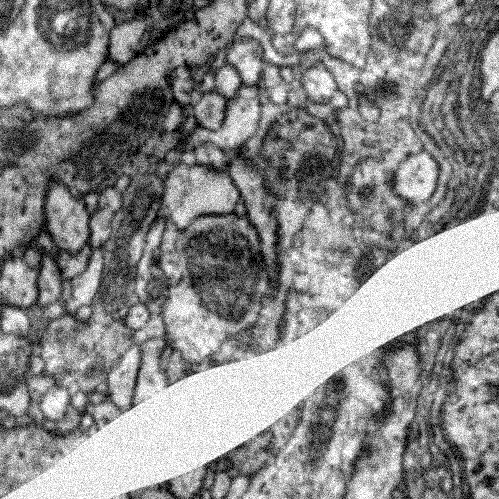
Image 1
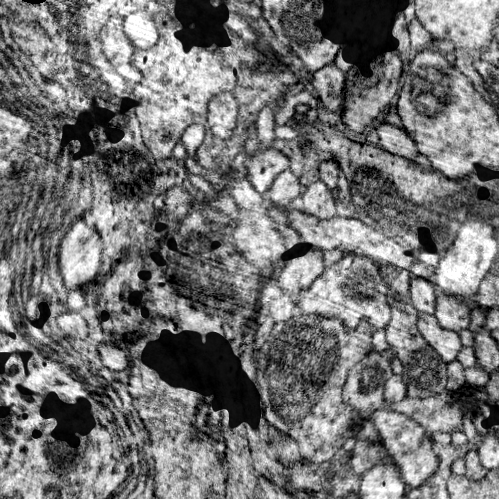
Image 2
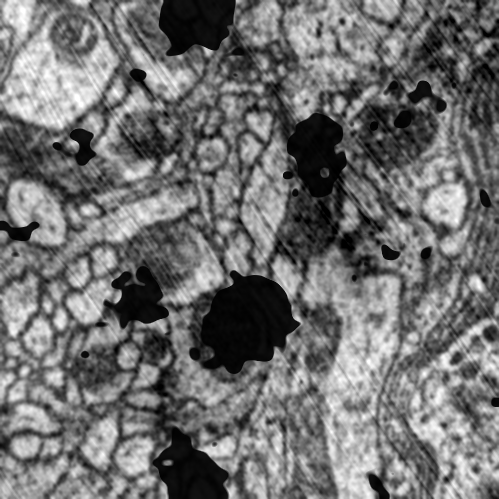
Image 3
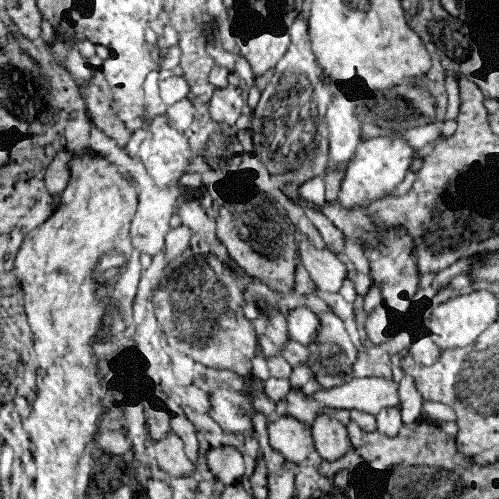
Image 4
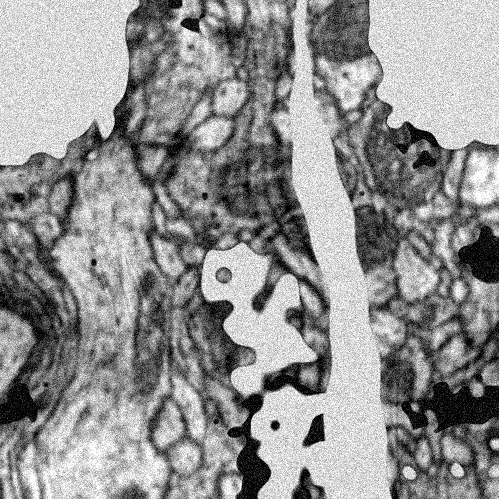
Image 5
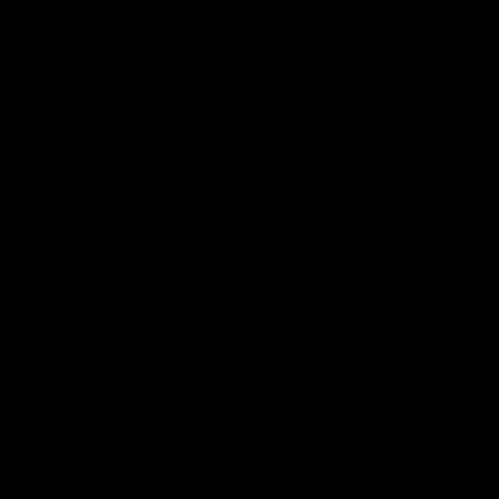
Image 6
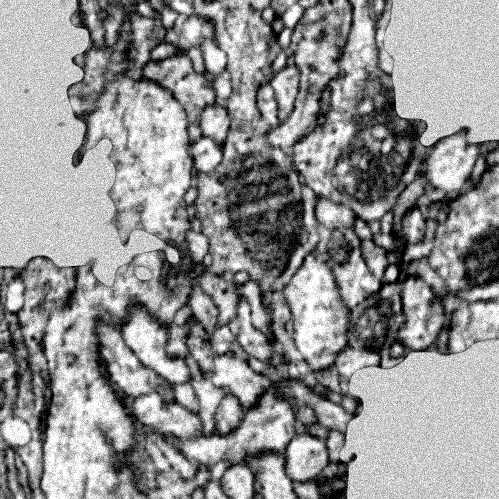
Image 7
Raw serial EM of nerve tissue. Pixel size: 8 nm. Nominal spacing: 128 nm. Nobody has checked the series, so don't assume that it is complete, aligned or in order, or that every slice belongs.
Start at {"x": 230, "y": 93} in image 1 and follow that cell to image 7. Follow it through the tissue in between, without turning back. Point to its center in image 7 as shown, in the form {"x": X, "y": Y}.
{"x": 206, "y": 154}

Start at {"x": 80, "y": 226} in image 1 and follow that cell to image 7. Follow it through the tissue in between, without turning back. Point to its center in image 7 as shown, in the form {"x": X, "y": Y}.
{"x": 448, "y": 165}

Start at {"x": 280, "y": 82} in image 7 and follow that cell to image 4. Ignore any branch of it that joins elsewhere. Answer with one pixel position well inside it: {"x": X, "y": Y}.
{"x": 226, "y": 107}

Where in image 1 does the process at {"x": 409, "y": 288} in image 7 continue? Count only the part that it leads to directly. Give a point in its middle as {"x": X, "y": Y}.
{"x": 18, "y": 284}

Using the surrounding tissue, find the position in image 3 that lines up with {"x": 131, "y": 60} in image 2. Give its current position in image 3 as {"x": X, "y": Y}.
{"x": 382, "y": 21}

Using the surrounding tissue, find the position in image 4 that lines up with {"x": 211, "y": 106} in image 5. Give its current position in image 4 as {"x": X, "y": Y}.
{"x": 161, "y": 103}

